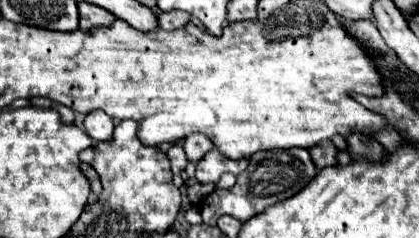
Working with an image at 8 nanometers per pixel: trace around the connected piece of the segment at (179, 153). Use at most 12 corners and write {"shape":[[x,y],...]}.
{"shape":[[171,145],[167,157],[175,175],[185,171],[187,157],[181,145]]}

